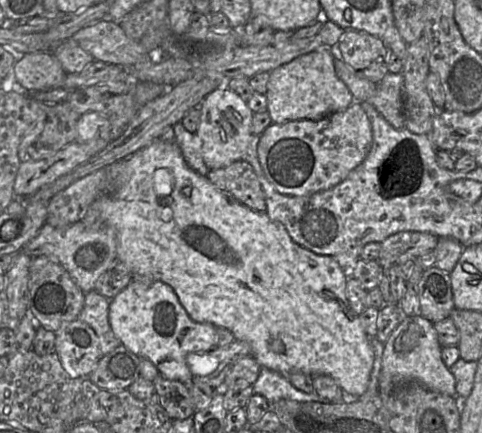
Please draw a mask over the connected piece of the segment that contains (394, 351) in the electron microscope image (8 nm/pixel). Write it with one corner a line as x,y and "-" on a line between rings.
422,315
403,316
400,324
384,343
382,367
379,376
379,396
389,396
398,386
419,383
428,389
455,397
456,380
442,360
442,346
432,322

